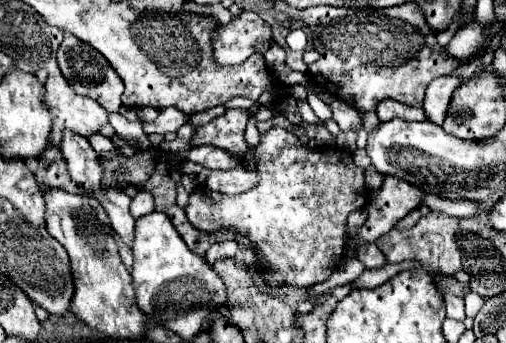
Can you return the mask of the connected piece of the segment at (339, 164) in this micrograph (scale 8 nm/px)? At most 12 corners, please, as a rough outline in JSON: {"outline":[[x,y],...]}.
{"outline":[[272,128],[260,184],[208,188],[200,232],[246,232],[266,288],[324,282],[344,258],[364,170]]}

